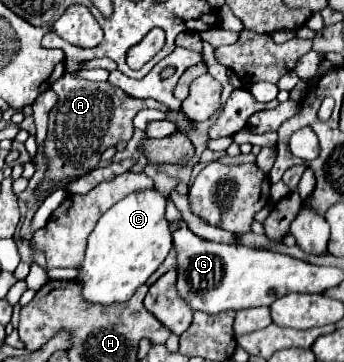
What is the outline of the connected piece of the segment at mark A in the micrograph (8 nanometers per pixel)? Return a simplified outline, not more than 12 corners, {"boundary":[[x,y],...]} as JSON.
{"boundary":[[71,73],[51,89],[47,187],[97,167],[133,137],[141,109],[167,107]]}

